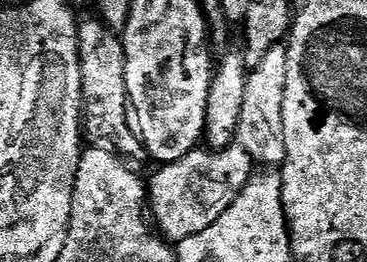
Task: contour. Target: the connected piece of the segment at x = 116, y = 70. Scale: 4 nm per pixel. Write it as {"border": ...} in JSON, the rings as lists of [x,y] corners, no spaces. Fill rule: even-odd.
{"border":[[[83,20],[78,29],[78,55],[82,58],[82,101],[84,104],[84,127],[94,135],[103,135],[106,139],[114,139],[113,146],[123,156],[142,155],[144,144],[137,134],[130,132],[128,125],[128,96],[126,94],[126,54],[122,48],[121,38],[105,22]]]}

